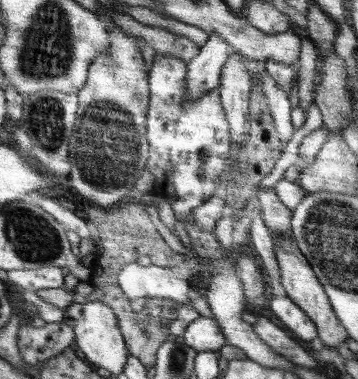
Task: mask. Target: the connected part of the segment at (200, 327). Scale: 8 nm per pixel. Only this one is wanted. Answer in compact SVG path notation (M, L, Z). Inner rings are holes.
M201 316L190 322L184 335L186 345L189 345L197 352L218 351L223 345L227 344L223 332L220 332L214 320Z

